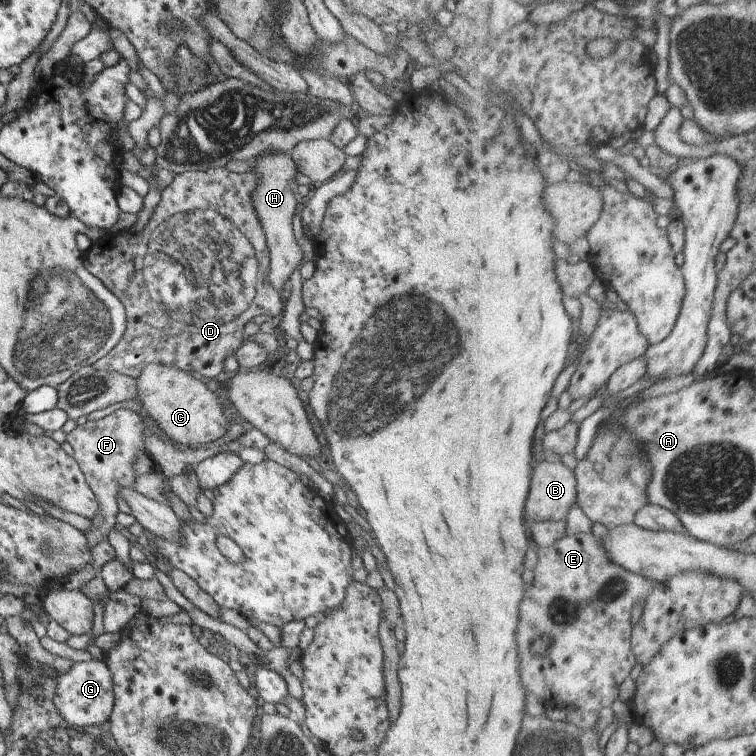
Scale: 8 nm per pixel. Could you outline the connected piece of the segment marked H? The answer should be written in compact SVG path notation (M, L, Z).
M264 152L257 155L252 161L254 165L249 172L256 177L256 183L251 191L250 201L262 228L268 250L269 264L266 277L272 288L284 296L288 276L301 260L301 250L295 243L293 228L291 227L293 210L295 210L299 199L295 192L296 184L292 182L292 177L297 172L289 152Z

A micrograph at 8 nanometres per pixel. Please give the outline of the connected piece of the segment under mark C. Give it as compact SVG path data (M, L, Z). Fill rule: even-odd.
M146 364L135 379L136 396L148 416L174 442L195 447L222 436L229 421L221 411L217 394L211 392L202 378L195 378L175 367Z

